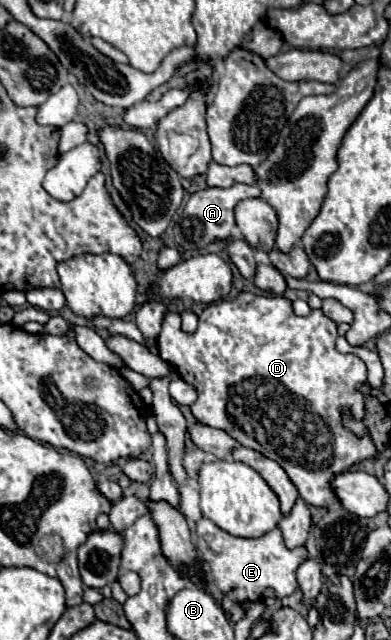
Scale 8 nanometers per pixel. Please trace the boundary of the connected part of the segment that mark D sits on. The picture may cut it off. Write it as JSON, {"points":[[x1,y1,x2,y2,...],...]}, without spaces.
{"points":[[241,292,237,298,233,300,221,300,221,302,215,302,215,304,209,304,201,316,199,316,199,328,195,330,195,334,187,334,181,330,181,324,179,324,179,316,177,312,169,312,163,320,163,330,159,334,159,352,161,352,161,358,165,362,169,362,185,382,189,382,191,386,195,386,199,398,193,402,191,406,191,412,193,416,207,424,207,426,213,426,213,428,221,428,225,430,231,438,235,438,241,446,245,448,253,448,257,452,261,452,263,456,275,460,277,464,281,464,281,468,287,472,289,480,295,484,299,496,303,500,307,500,307,504,313,504,313,506,323,506,323,508,329,508,335,500,335,494,331,492,331,480,341,474,343,470,347,470,349,466,353,466,355,462,359,460,367,460,367,458,375,458,375,446,373,446,373,440,367,436,355,436,353,432,347,432,341,424,339,424,339,408,343,406,349,406,349,410,353,412,355,418,363,416,363,406,365,406,365,400,359,392,359,386,367,382,367,366,365,362,355,356,355,354,339,354,335,350,335,338,337,338,337,324,327,318,321,310,313,310,309,316,297,316,293,312,293,306,291,306,291,300,289,298,283,298,283,296,261,296,261,294,251,294,251,292]]}

